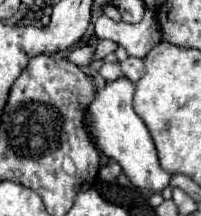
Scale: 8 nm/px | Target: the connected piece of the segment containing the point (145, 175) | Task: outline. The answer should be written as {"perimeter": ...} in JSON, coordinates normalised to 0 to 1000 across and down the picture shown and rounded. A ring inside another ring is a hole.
{"perimeter":[[[587,366],[488,412],[478,458],[438,486],[448,616],[488,690],[527,727],[597,755],[617,810],[657,838],[657,856],[677,856],[687,875],[736,875],[736,884],[806,884],[846,856],[856,810],[796,773],[776,681],[746,644],[736,588],[657,505],[657,440],[667,440],[667,384],[637,366]]]}

